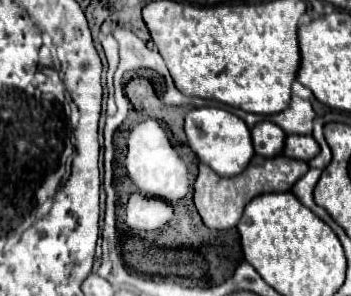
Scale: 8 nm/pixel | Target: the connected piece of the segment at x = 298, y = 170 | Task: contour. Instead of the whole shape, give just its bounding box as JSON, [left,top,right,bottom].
[194,155,308,229]

